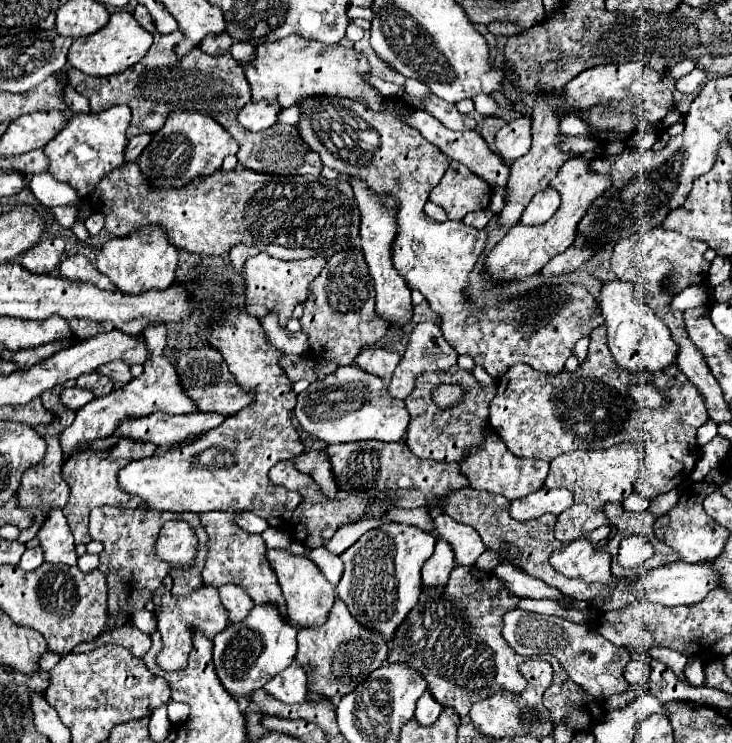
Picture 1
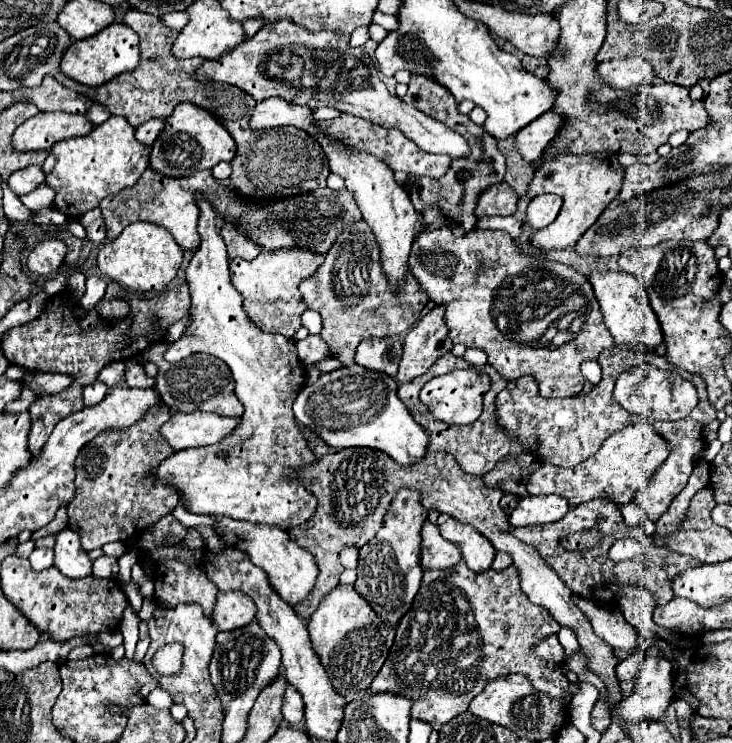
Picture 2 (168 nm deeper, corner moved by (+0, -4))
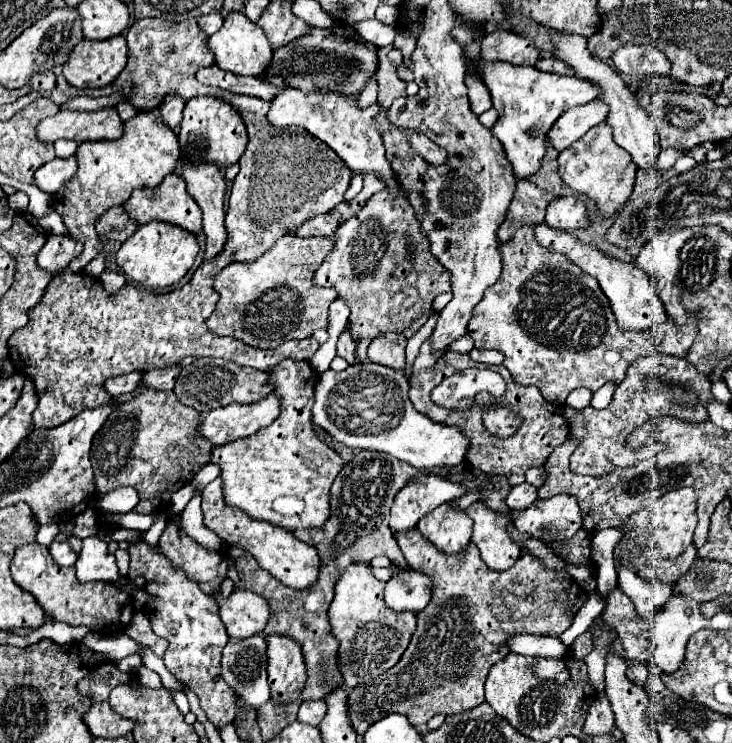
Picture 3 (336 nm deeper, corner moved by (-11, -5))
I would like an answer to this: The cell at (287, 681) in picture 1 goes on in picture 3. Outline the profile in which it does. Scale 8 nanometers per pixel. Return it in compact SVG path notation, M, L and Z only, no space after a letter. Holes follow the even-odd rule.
M304 701L300 705L300 721L302 723L318 725L324 715L326 715L326 703L324 701Z

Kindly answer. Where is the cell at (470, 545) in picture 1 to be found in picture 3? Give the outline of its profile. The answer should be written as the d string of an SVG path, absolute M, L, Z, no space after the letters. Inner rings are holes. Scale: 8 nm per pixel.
M472 503L466 515L474 521L472 543L478 547L482 561L492 571L502 571L514 565L520 557L520 545L516 545L506 533L506 517L492 513L486 505Z

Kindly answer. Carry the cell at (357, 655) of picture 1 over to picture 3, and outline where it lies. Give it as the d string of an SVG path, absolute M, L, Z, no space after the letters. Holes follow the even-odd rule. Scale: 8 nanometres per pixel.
M370 565L348 567L336 583L336 595L328 609L332 635L338 639L338 669L344 685L354 689L398 663L416 629L416 613L396 613L384 603L384 583L374 579Z

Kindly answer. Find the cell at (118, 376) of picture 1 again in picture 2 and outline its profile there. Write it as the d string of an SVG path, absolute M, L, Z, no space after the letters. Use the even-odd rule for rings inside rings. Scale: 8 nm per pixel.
M131 358L131 360L125 360L125 380L127 380L127 386L129 388L151 388L155 386L155 378L149 378L145 374L145 370Z

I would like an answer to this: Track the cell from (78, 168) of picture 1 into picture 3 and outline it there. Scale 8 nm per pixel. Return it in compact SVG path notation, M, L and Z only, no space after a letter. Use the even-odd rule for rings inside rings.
M154 109L152 113L138 113L136 117L124 123L124 135L114 141L88 141L80 143L76 149L78 169L74 177L60 189L60 193L52 195L52 207L62 217L70 235L78 239L84 249L82 253L68 265L70 271L80 273L84 267L100 253L102 241L94 231L96 219L110 207L122 205L134 189L140 187L156 187L162 179L176 169L180 155L178 137L172 129L168 129L160 121L160 111Z

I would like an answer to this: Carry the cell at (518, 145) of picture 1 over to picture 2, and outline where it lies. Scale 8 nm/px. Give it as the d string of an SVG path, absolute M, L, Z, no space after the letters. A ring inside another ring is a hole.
M547 112L545 116L539 116L537 122L525 126L517 134L519 152L525 160L533 162L543 156L543 152L551 146L551 142L557 138L559 128L567 124L567 118L559 116L557 112Z

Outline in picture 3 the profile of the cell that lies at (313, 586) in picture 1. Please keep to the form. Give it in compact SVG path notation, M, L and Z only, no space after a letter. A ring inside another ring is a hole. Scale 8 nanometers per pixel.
M214 479L204 491L202 491L202 511L204 511L204 521L210 525L214 533L218 533L228 545L242 547L252 557L260 563L262 569L266 569L270 575L274 575L278 581L292 589L308 589L320 575L320 557L316 549L308 543L298 541L292 531L272 525L266 521L256 521L248 517L242 509L228 507L224 505L222 499L222 481Z

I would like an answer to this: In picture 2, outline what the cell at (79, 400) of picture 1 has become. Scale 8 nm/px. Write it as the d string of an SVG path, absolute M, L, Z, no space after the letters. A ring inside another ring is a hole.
M93 382L89 384L85 390L83 390L83 398L85 398L85 406L93 406L97 402L101 402L105 396L107 396L107 386L103 382Z

